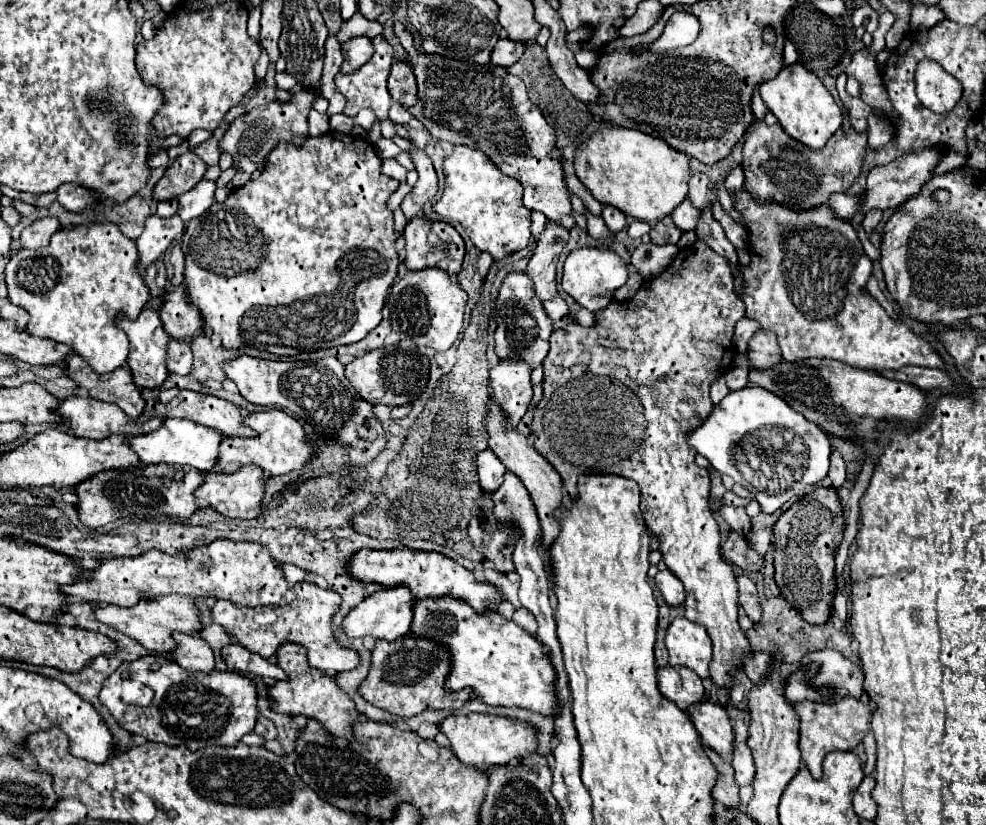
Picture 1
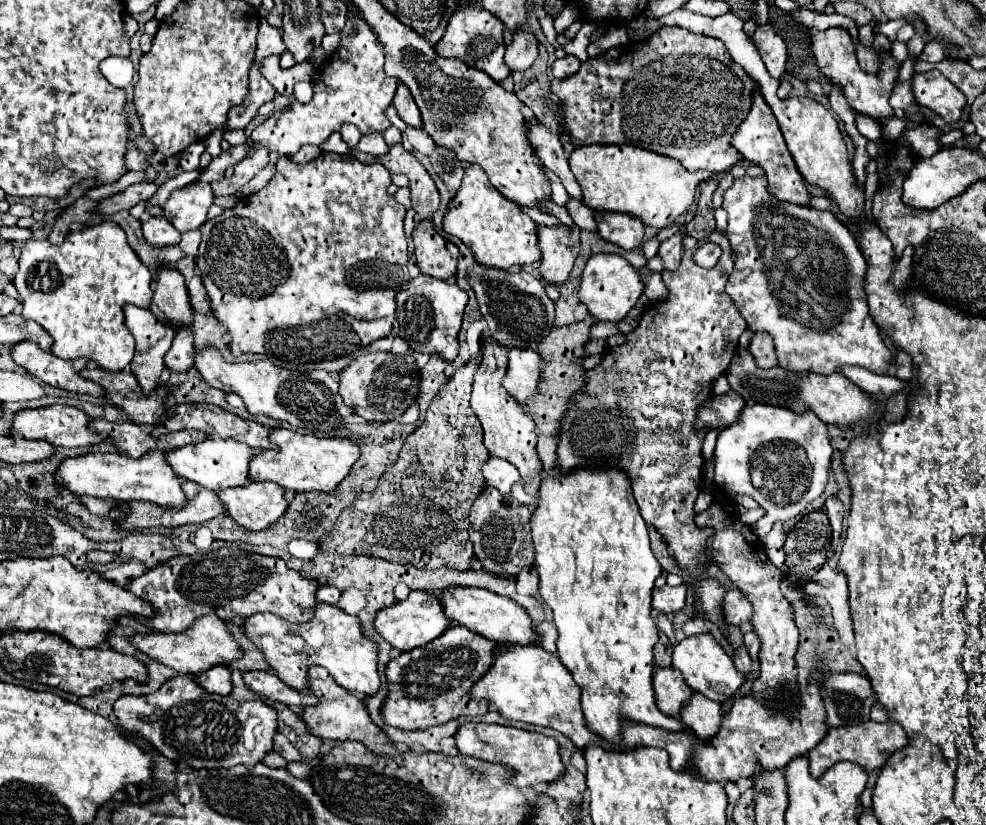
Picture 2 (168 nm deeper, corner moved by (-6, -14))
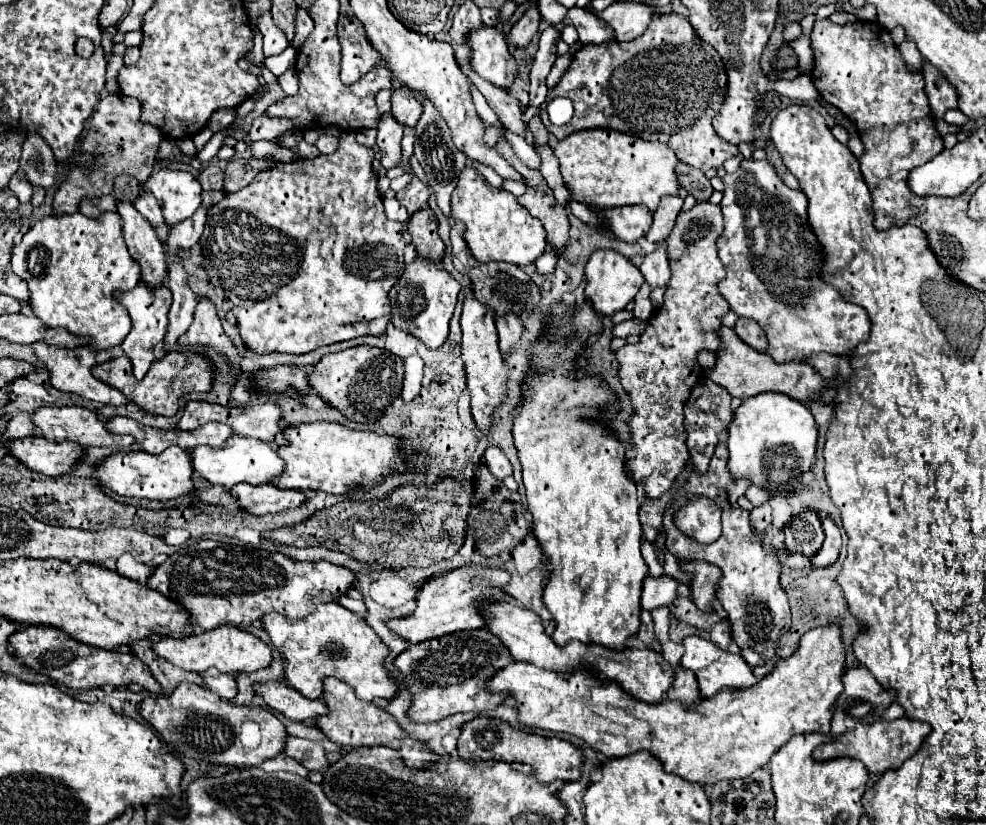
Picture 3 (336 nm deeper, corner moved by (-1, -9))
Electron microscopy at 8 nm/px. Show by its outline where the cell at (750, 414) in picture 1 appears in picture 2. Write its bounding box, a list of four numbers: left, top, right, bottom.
[715,405,831,539]

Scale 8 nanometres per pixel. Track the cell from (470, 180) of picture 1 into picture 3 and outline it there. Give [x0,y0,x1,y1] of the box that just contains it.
[452,166,546,266]

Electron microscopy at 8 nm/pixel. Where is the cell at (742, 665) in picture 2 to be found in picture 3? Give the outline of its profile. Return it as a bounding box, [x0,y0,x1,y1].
[710,620,732,650]

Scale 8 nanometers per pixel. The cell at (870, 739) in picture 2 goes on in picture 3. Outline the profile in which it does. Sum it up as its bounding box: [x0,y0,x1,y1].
[812,718,930,774]

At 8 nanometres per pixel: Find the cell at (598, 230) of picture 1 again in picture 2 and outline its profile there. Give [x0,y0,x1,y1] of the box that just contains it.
[565,197,595,231]

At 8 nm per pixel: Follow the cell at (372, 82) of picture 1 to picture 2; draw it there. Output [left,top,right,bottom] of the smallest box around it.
[249,17,399,155]

